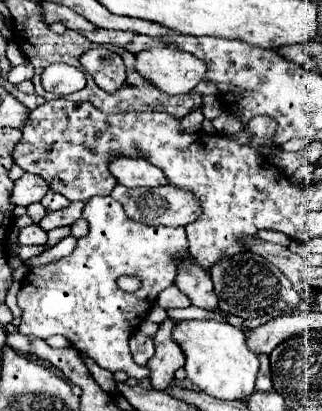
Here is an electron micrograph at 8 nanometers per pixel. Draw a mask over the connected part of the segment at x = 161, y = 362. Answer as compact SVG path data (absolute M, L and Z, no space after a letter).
M166 318L154 336L156 354L150 358L148 368L150 368L150 382L156 390L168 388L174 380L174 372L178 368L182 368L186 362L182 348L172 338L172 330L176 328L176 324L180 324L180 322Z

